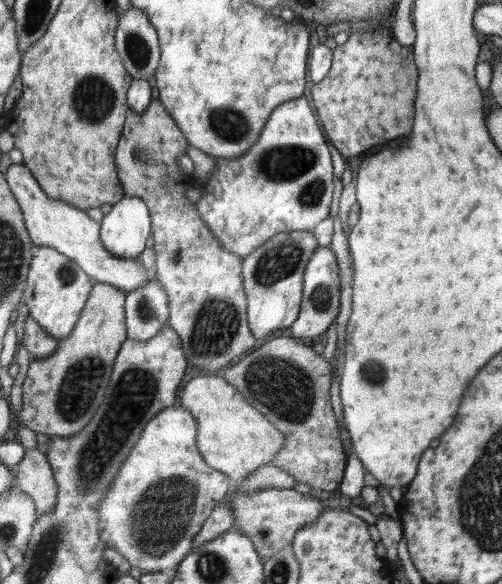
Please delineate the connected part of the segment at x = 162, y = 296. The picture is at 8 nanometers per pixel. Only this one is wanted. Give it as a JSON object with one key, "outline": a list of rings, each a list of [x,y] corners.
{"outline":[[[156,275],[145,284],[125,295],[127,337],[138,341],[156,337],[169,318],[168,296]]]}

